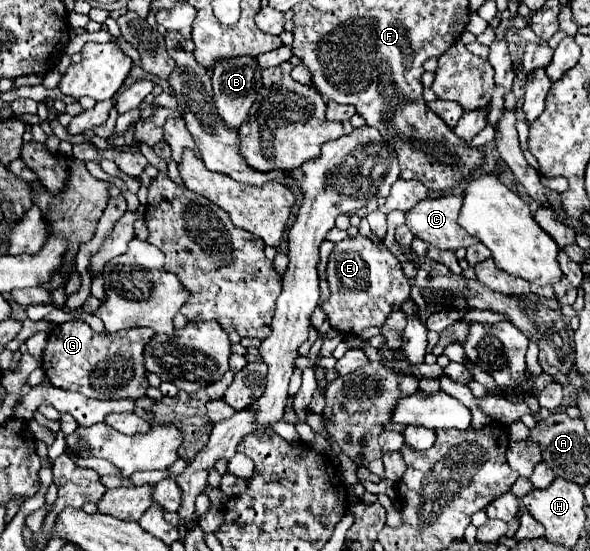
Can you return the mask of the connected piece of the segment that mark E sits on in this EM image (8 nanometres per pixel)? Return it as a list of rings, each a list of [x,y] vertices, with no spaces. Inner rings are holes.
[[[361,235],[345,239],[333,247],[327,277],[331,297],[323,303],[323,311],[331,327],[345,335],[359,335],[367,327],[381,327],[389,313],[401,309],[411,293],[409,279],[403,275],[399,261],[385,247],[377,247]]]

